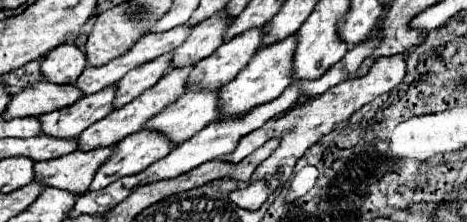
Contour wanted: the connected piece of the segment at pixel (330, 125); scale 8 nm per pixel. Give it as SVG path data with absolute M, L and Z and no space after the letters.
M398 54L398 56L380 56L378 60L374 60L372 68L368 70L366 76L360 78L348 78L346 82L340 82L338 86L332 86L330 90L326 90L326 94L320 94L318 98L310 98L306 104L296 104L294 108L290 108L286 114L278 116L278 118L270 118L270 122L266 122L266 126L256 128L254 132L246 134L240 144L236 146L234 154L226 156L224 160L230 162L240 162L242 158L246 158L248 154L252 154L256 148L260 148L266 140L280 136L282 142L280 146L270 154L270 158L266 158L254 172L252 180L260 180L266 174L274 174L276 168L284 168L284 176L282 176L282 184L292 176L294 172L294 164L298 162L298 158L302 158L302 154L314 146L318 140L322 140L326 134L330 134L336 126L340 126L342 122L346 122L358 108L362 108L364 104L372 102L376 96L390 92L392 88L396 88L406 76L406 54Z

